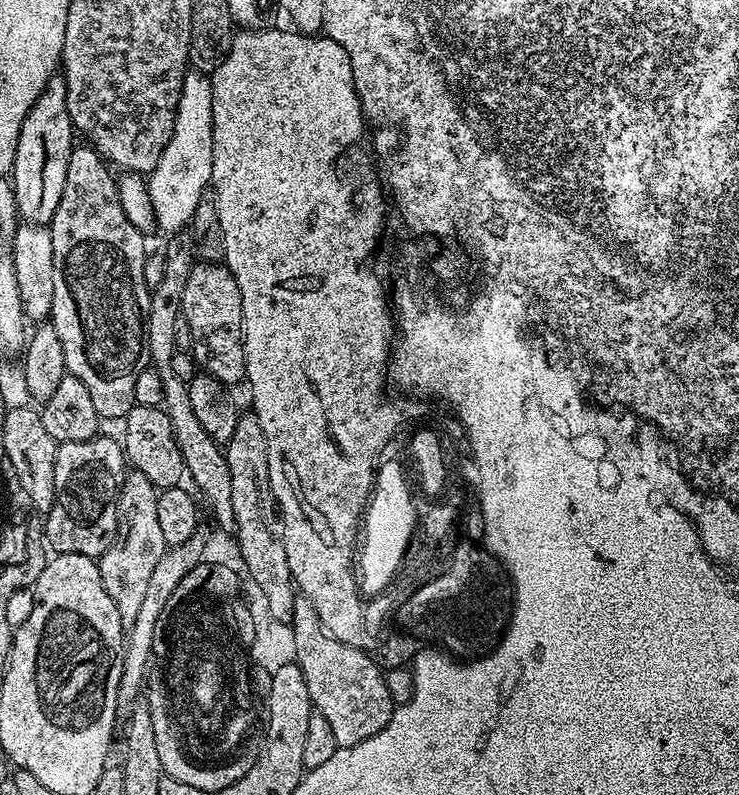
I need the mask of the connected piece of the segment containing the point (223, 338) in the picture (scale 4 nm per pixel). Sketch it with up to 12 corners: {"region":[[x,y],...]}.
{"region":[[220,262],[182,290],[193,360],[225,386],[245,379],[242,294]]}

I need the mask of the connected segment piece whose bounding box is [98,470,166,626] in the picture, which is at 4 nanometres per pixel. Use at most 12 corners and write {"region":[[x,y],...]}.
{"region":[[125,475],[116,540],[98,557],[126,626],[166,551],[158,489]]}

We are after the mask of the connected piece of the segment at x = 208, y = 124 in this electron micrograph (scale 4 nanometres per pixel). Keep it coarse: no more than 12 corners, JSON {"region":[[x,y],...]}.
{"region":[[182,78],[147,177],[156,228],[187,229],[212,182],[212,81]]}

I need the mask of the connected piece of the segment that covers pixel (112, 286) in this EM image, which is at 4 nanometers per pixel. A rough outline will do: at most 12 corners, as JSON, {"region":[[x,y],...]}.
{"region":[[73,147],[50,323],[99,416],[150,364],[146,236]]}

